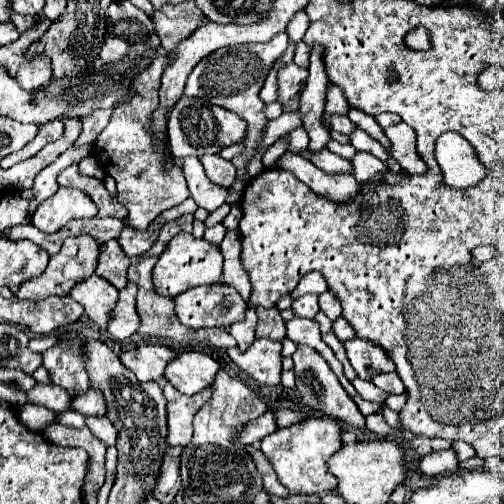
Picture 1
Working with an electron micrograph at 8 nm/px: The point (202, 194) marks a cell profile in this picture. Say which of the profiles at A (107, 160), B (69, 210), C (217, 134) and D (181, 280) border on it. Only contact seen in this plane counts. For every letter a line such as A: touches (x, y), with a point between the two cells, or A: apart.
A: touches (185, 180)
B: apart
C: touches (190, 156)
D: apart

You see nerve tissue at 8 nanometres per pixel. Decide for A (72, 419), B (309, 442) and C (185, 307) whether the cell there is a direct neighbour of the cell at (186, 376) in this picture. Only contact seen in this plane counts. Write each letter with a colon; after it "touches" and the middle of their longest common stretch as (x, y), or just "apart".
A: apart
B: apart
C: apart

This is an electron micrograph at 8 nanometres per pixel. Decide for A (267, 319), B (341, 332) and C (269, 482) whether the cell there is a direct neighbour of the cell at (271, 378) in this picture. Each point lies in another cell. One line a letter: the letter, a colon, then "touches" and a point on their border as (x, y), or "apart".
A: touches (269, 339)
B: apart
C: apart

